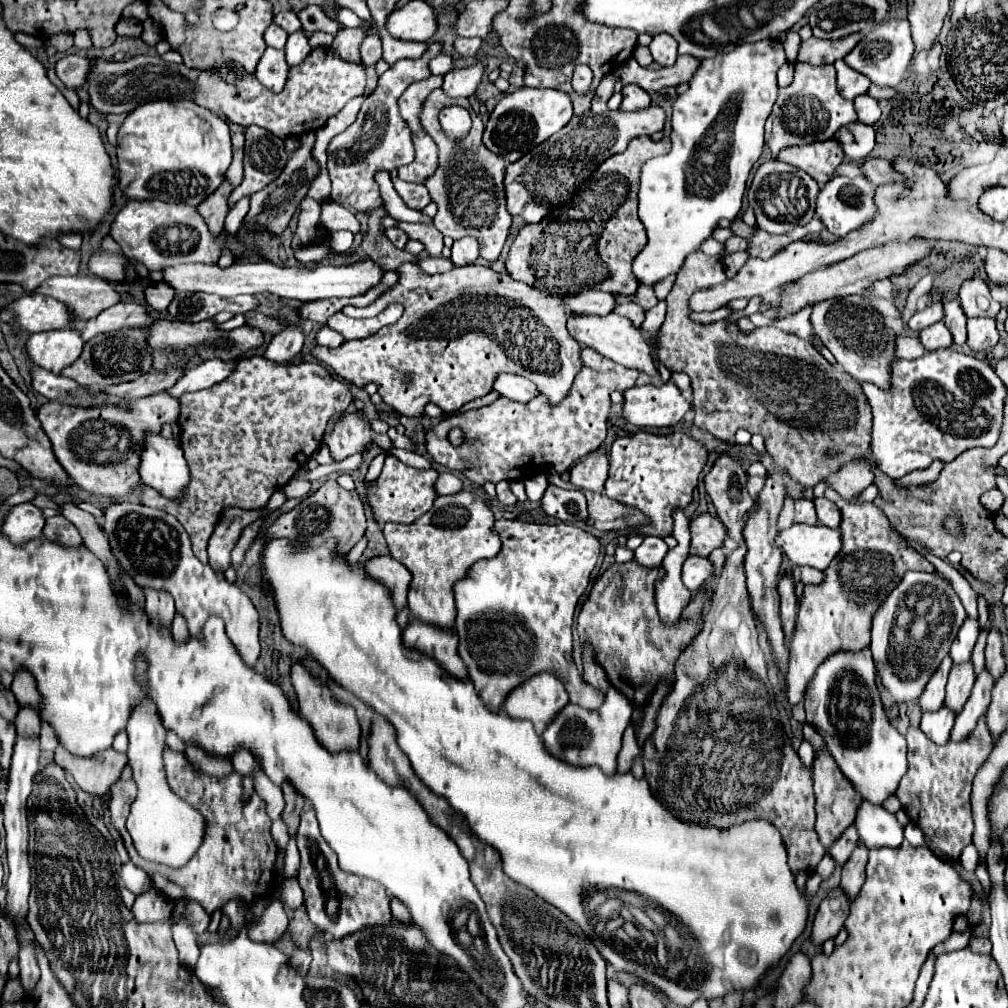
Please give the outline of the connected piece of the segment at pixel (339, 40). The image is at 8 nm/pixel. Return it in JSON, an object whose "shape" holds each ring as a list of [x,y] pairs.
{"shape":[[[369,22],[365,26],[359,26],[359,28],[341,28],[333,40],[333,46],[331,46],[335,50],[335,54],[339,58],[343,58],[345,62],[363,64],[359,48],[361,48],[363,38],[367,38],[367,28],[371,28]]]}

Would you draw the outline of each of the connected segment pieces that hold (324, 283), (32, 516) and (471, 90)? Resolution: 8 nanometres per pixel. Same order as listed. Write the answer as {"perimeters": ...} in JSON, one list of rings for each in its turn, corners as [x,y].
{"perimeters":[[[[361,258],[355,264],[347,266],[295,266],[295,268],[281,268],[271,262],[235,262],[229,268],[221,270],[219,266],[209,264],[181,264],[167,268],[163,278],[177,290],[191,290],[191,292],[207,292],[217,294],[223,298],[239,296],[239,294],[275,294],[279,298],[289,300],[317,300],[317,298],[349,298],[349,296],[363,296],[367,290],[377,286],[385,276],[385,270],[371,258]]],[[[17,504],[7,512],[1,532],[9,542],[15,542],[15,546],[17,544],[21,546],[23,542],[31,542],[39,538],[43,526],[45,526],[45,518],[37,506]]],[[[475,60],[471,66],[467,68],[455,68],[451,70],[449,74],[445,74],[443,78],[443,90],[457,98],[457,96],[471,96],[477,92],[479,84],[481,84],[481,78],[483,78],[483,72],[485,72],[485,66],[481,60]]]]}

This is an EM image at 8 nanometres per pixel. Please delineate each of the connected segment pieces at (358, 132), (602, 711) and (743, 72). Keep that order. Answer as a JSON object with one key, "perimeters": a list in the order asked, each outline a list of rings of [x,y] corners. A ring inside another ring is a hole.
{"perimeters":[[[[431,42],[431,44],[427,44],[427,50],[421,58],[397,60],[385,74],[379,76],[379,84],[363,100],[357,120],[347,130],[343,130],[341,134],[337,134],[333,138],[333,142],[329,144],[329,150],[327,150],[327,156],[329,156],[327,170],[329,170],[331,184],[333,184],[333,190],[331,190],[333,202],[339,202],[343,206],[353,206],[357,212],[369,212],[373,208],[379,208],[383,204],[383,200],[379,196],[379,188],[373,180],[373,174],[377,170],[391,172],[393,168],[413,162],[415,148],[413,148],[411,130],[407,128],[407,124],[403,122],[403,118],[399,114],[397,100],[407,90],[409,84],[423,80],[431,74],[429,62],[441,50],[443,50],[441,42]]],[[[609,686],[607,700],[597,710],[587,710],[587,708],[581,708],[581,706],[575,706],[575,704],[567,704],[553,718],[553,722],[547,724],[547,730],[543,732],[543,742],[547,746],[547,752],[551,756],[571,764],[571,766],[591,766],[591,764],[595,764],[607,776],[615,776],[617,774],[617,754],[621,750],[621,736],[623,736],[623,730],[631,722],[631,710],[633,710],[631,702],[627,702],[627,698],[623,698],[623,694],[619,694],[619,690],[615,690],[615,686]],[[575,718],[587,730],[587,734],[589,734],[587,738],[575,738]]],[[[761,40],[761,42],[753,42],[753,44],[741,44],[737,46],[733,52],[721,52],[717,54],[715,58],[709,58],[709,60],[703,60],[699,70],[695,72],[695,76],[691,78],[689,82],[689,90],[679,94],[679,98],[673,102],[673,116],[671,116],[671,152],[667,156],[657,156],[657,158],[651,158],[643,164],[643,170],[641,170],[641,188],[639,188],[639,220],[643,222],[645,230],[647,230],[647,246],[639,252],[639,256],[635,258],[633,262],[633,274],[637,278],[639,284],[647,284],[647,286],[655,286],[657,282],[661,282],[665,276],[669,274],[677,274],[685,262],[685,258],[693,252],[699,250],[699,246],[713,236],[713,232],[719,228],[719,222],[729,218],[733,220],[739,210],[741,210],[741,198],[743,198],[743,192],[747,188],[747,176],[753,168],[753,164],[757,162],[757,158],[761,156],[763,152],[763,126],[765,126],[765,120],[769,118],[771,114],[771,108],[775,104],[775,98],[777,98],[777,92],[779,92],[779,86],[777,86],[777,70],[785,64],[785,52],[783,52],[783,44],[779,40]]]]}

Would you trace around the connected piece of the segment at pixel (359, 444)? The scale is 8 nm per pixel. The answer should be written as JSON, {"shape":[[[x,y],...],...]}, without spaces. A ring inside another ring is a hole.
{"shape":[[[345,414],[341,418],[345,420],[341,420],[331,432],[331,436],[325,440],[331,456],[337,462],[351,454],[359,454],[367,442],[375,442],[379,448],[386,451],[393,447],[393,442],[387,434],[375,434],[369,428],[369,424],[363,418],[359,418],[359,414]]]}

